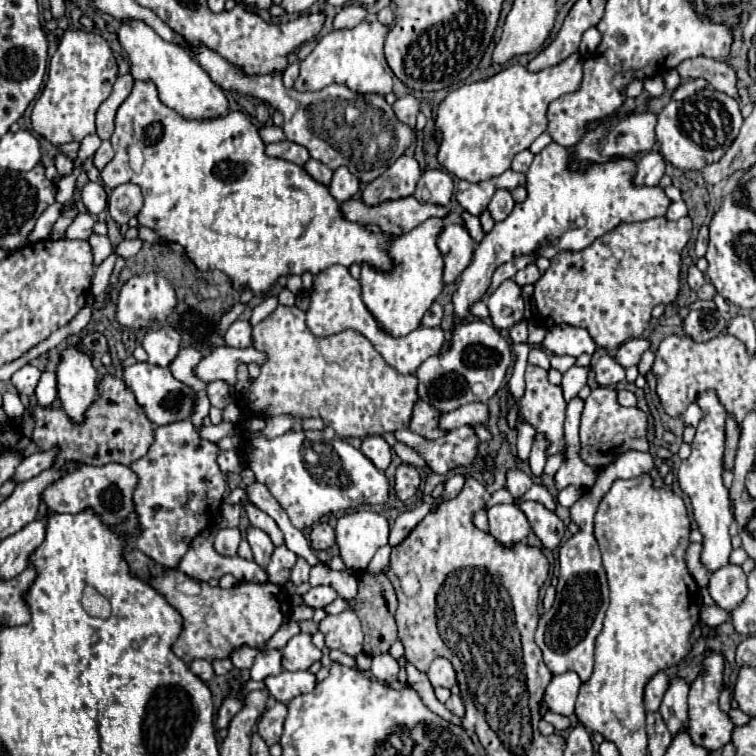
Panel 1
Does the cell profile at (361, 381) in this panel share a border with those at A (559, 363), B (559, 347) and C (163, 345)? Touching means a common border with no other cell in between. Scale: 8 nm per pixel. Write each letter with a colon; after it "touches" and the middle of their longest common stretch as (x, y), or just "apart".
A: apart
B: apart
C: apart

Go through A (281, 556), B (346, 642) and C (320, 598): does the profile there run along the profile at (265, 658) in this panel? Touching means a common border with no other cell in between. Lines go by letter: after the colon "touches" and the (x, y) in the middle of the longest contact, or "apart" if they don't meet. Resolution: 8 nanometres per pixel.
A: apart
B: apart
C: apart

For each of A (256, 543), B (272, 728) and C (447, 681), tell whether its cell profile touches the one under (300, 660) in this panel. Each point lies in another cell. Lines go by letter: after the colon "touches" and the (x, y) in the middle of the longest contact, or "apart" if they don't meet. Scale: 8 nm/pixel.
A: apart
B: apart
C: apart

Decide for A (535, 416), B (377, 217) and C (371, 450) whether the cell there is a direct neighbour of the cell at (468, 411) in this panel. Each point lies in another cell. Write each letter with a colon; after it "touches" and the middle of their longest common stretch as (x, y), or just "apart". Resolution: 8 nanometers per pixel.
A: apart
B: apart
C: apart

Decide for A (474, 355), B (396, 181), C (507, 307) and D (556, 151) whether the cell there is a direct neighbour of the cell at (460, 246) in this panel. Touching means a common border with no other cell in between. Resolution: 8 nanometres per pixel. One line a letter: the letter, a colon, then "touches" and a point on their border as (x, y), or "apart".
A: apart
B: apart
C: apart
D: touches (469, 262)

